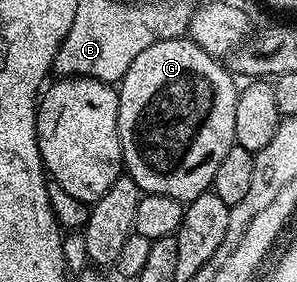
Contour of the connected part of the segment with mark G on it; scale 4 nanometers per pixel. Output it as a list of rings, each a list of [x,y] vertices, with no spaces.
[[[189,37],[159,40],[138,53],[128,71],[117,83],[119,108],[117,133],[123,150],[126,174],[139,187],[140,192],[161,197],[173,197],[188,204],[195,197],[212,190],[217,165],[229,149],[236,146],[237,101],[240,88],[235,87],[236,76],[216,56],[205,53]]]

